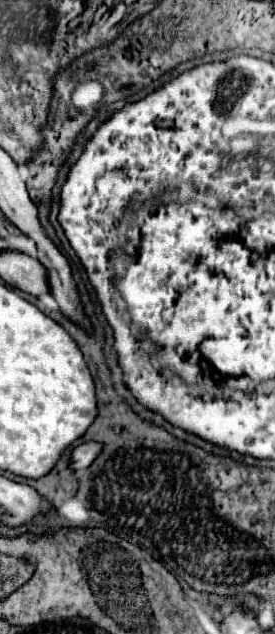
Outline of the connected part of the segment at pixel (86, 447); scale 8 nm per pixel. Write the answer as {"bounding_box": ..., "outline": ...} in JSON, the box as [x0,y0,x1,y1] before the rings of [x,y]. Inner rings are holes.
{"bounding_box":[68,442,102,472],"outline":[[[84,442],[84,444],[76,446],[70,454],[70,462],[68,462],[70,470],[74,470],[74,472],[86,470],[94,462],[94,456],[98,456],[100,448],[102,446],[98,442]]]}

